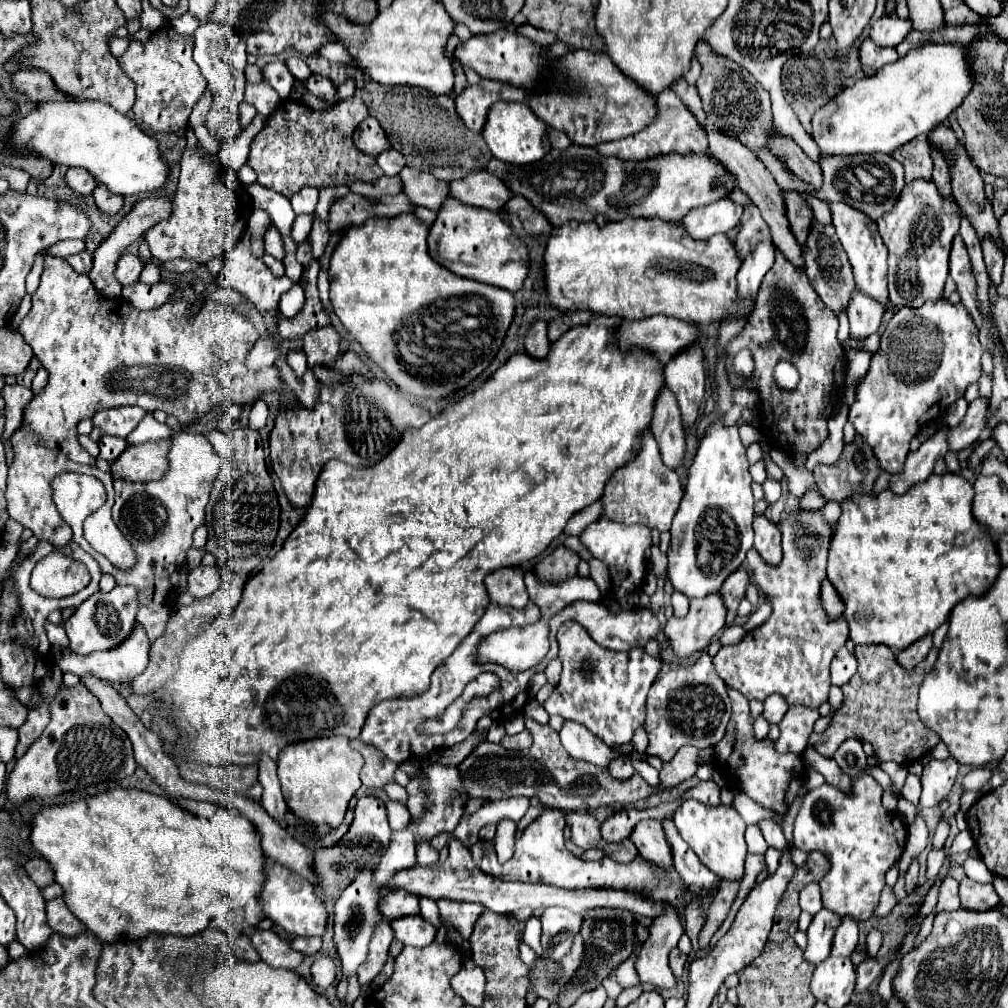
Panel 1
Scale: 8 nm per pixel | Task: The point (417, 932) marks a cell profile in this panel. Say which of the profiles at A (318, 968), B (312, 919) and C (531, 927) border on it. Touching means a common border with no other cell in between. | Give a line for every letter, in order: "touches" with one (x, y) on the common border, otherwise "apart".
A: apart
B: apart
C: apart

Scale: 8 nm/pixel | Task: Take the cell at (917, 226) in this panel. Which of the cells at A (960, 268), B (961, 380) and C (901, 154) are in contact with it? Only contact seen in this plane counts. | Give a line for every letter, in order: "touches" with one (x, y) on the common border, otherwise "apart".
A: touches (949, 254)
B: touches (921, 305)
C: touches (918, 178)

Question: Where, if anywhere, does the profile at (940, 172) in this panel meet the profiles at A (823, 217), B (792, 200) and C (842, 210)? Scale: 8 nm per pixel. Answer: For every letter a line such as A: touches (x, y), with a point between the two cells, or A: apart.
A: apart
B: apart
C: apart

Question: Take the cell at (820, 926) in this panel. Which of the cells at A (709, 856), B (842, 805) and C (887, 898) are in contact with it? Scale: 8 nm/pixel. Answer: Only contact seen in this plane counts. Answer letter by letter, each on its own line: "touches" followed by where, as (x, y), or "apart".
A: apart
B: touches (832, 911)
C: apart

